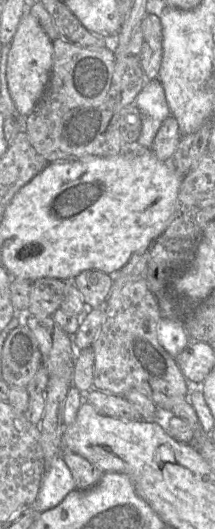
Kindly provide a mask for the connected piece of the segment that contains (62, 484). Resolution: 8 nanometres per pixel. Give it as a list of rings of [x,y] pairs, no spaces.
[[[57,456],[45,471],[33,508],[42,513],[56,507],[76,489],[71,471],[61,456]]]

